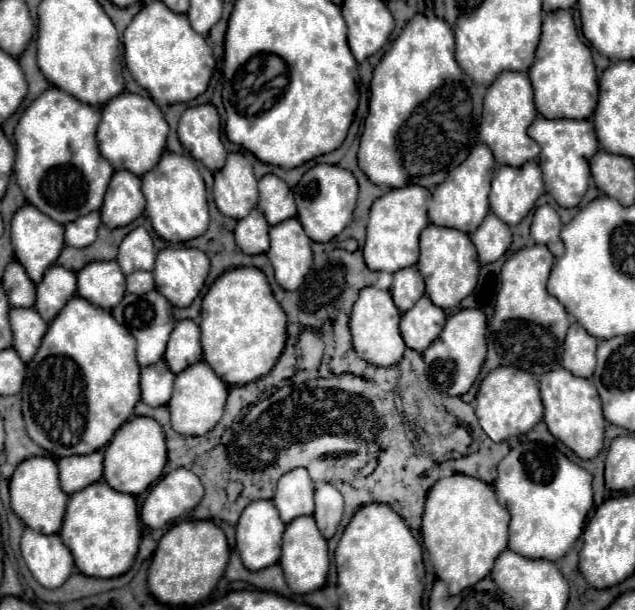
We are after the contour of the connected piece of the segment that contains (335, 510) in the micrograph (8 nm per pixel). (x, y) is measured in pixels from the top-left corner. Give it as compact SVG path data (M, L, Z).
M321 484L315 490L315 512L313 518L317 520L317 528L329 540L343 518L343 496L333 484Z

